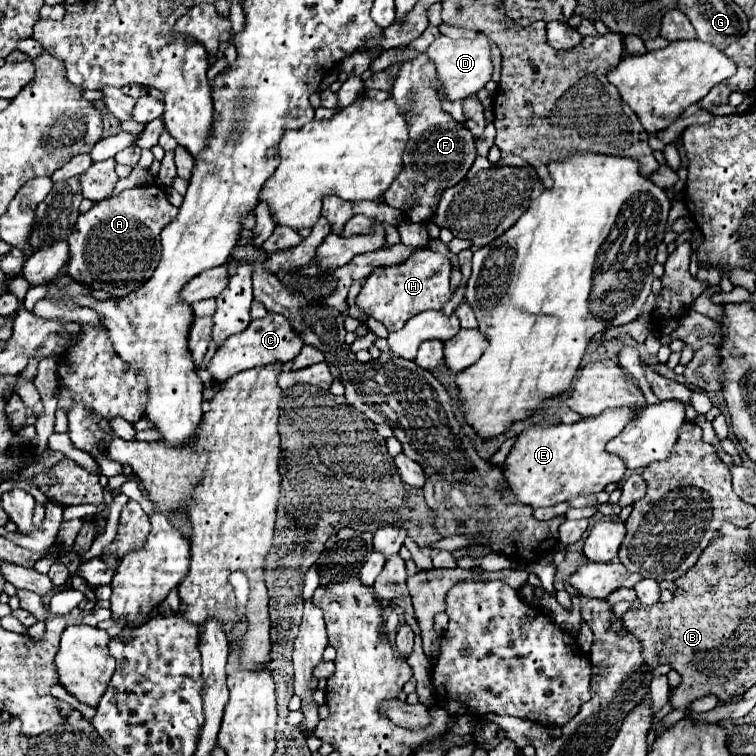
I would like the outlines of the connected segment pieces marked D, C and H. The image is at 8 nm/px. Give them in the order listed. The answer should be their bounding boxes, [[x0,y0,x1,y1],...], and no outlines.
[[427,33,493,99],[207,313,305,383],[355,249,451,331]]

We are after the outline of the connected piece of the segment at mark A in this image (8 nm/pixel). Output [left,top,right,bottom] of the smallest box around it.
[67,185,177,297]

